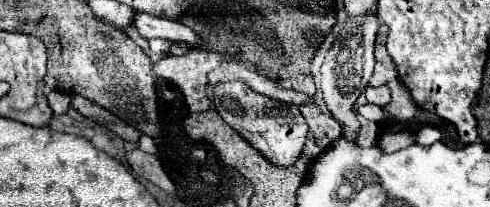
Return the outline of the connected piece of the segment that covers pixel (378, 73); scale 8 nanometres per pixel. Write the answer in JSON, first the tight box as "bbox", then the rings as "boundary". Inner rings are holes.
{"bbox":[369,25,397,87],"boundary":[[[379,25],[377,41],[375,41],[375,59],[377,59],[377,63],[375,63],[375,71],[373,71],[371,79],[369,79],[371,87],[387,85],[391,79],[397,77],[397,67],[395,67],[391,55],[385,49],[385,41],[387,41],[387,27]]]}

